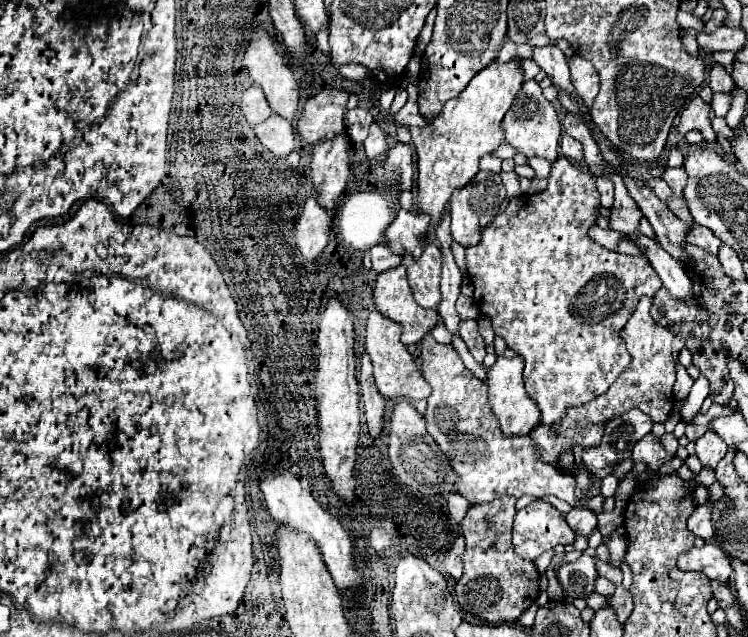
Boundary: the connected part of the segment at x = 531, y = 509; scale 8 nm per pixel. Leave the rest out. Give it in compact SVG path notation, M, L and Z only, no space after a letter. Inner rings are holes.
M535 500L515 514L513 548L521 558L535 560L557 544L571 544L573 538L561 512L543 500Z

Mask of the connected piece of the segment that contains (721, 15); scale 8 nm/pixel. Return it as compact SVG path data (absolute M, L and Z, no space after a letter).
M715 8L711 20L705 24L703 30L705 30L705 32L713 32L713 30L721 28L721 26L725 24L725 20L727 20L727 10L725 10L725 8Z

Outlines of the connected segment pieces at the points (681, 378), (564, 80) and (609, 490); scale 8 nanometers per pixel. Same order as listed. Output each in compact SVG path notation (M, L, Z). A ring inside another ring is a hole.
M677 362L677 380L675 380L675 386L673 386L673 394L675 394L675 400L683 400L691 390L691 376L687 374L685 366L681 366Z
M557 44L533 48L533 60L553 78L555 88L567 90L577 100L577 96L573 94L573 84L569 80L569 64L567 64L567 60Z
M611 474L605 476L605 478L601 478L601 494L603 494L603 496L613 496L619 482L621 482L621 480L615 478L615 476L611 476Z

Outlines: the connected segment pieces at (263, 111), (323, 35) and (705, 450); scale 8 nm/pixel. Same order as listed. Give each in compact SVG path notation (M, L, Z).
M247 84L241 90L241 118L245 118L251 126L267 120L273 114L265 94L261 92L261 86Z
M325 26L325 28L321 28L321 30L316 34L315 40L317 49L321 50L330 58L328 26Z
M707 430L697 442L695 442L695 454L699 456L703 466L715 468L717 462L725 456L727 452L727 444L723 442L721 436L717 436L717 432Z

